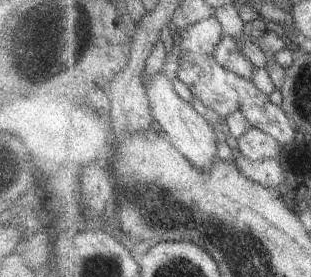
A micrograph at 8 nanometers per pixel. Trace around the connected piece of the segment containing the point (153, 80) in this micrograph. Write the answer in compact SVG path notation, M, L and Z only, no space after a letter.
M165 71L145 77L146 90L152 107L153 116L162 127L173 145L181 151L185 157L189 157L191 161L197 163L201 169L209 169L215 159L219 157L219 142L222 139L217 135L217 131L208 123L207 119L177 93L173 81L165 74Z

